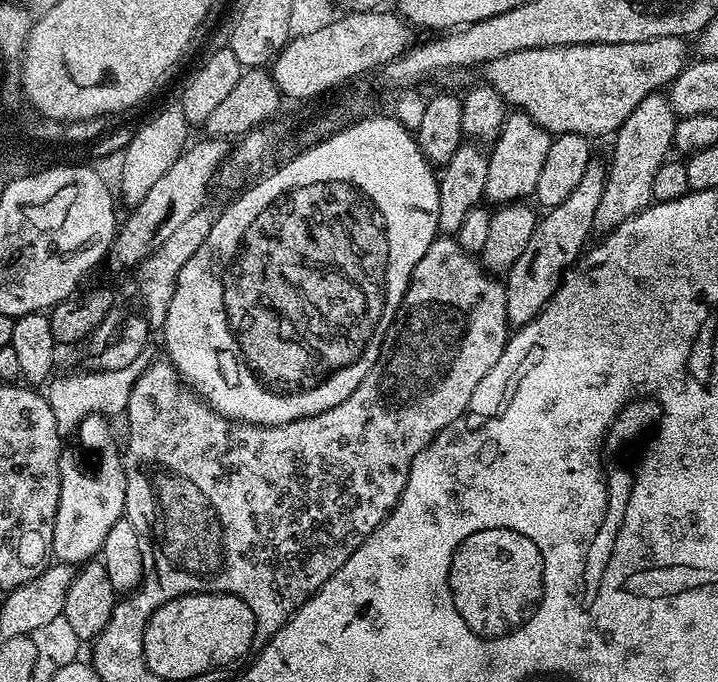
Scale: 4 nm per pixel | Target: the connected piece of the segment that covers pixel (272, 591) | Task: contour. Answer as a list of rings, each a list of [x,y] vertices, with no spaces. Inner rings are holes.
[[[437,235],[436,241],[428,247],[426,254],[422,254],[418,266],[414,266],[412,280],[408,283],[408,289],[400,303],[399,315],[388,327],[388,333],[380,347],[380,356],[374,362],[374,366],[370,366],[366,378],[358,382],[358,390],[354,390],[354,394],[350,394],[346,402],[322,414],[303,416],[294,422],[269,426],[249,424],[243,420],[229,420],[227,416],[215,412],[201,396],[197,396],[191,388],[187,387],[176,372],[176,367],[164,358],[154,361],[153,364],[149,363],[132,384],[126,409],[128,441],[125,444],[123,441],[122,444],[122,459],[126,474],[126,502],[124,503],[126,519],[130,523],[136,520],[148,520],[148,524],[156,524],[156,536],[160,536],[160,552],[164,552],[164,556],[184,556],[184,568],[188,568],[188,572],[184,572],[180,587],[202,588],[206,582],[214,582],[216,586],[240,589],[250,606],[248,610],[250,616],[256,620],[254,636],[246,638],[253,649],[259,650],[266,647],[268,639],[294,615],[296,609],[301,608],[343,566],[346,558],[350,558],[350,554],[354,554],[354,550],[362,546],[364,539],[377,526],[384,523],[384,519],[394,510],[394,506],[404,492],[410,466],[416,455],[443,428],[450,426],[450,422],[454,422],[468,409],[468,403],[478,382],[482,382],[482,378],[490,374],[494,362],[502,358],[502,350],[508,347],[510,325],[506,318],[506,290],[504,284],[496,280],[499,279],[487,271],[473,253],[462,250],[460,243],[451,235]],[[396,344],[400,344],[404,352],[392,352]],[[395,364],[404,364],[404,373],[401,376],[388,376]]]

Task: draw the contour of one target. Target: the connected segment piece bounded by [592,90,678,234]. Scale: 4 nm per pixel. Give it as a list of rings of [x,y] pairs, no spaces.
[[[660,90],[651,92],[634,106],[630,118],[614,133],[612,161],[606,164],[608,177],[602,190],[602,202],[598,202],[598,210],[594,210],[593,229],[600,231],[601,228],[601,233],[607,234],[653,203],[654,174],[658,174],[658,166],[662,166],[673,151],[677,119],[672,103]]]

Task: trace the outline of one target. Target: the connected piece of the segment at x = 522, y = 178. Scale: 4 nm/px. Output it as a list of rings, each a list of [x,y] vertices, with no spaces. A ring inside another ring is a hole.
[[[512,110],[507,113],[502,122],[502,130],[498,138],[491,145],[488,152],[488,173],[486,174],[485,197],[490,201],[496,200],[497,205],[511,204],[513,202],[524,202],[536,191],[536,183],[541,174],[542,166],[546,163],[546,153],[550,151],[554,136],[547,132],[542,126],[534,122],[525,112]]]

